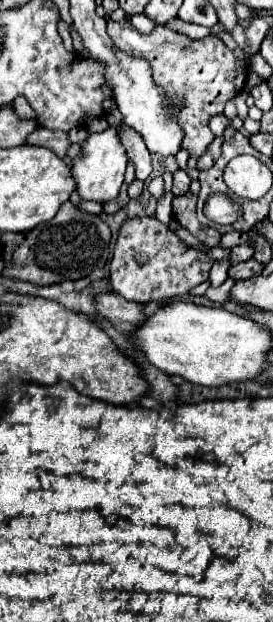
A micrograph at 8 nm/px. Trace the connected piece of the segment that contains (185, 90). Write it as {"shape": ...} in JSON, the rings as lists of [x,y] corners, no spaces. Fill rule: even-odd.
{"shape":[[[109,20],[107,32],[119,50],[137,58],[147,58],[157,86],[163,88],[169,96],[185,102],[185,108],[179,114],[179,124],[185,132],[183,148],[187,148],[191,156],[199,158],[215,138],[215,134],[209,130],[209,118],[223,114],[225,104],[233,100],[245,86],[245,62],[237,60],[235,54],[217,36],[191,40],[189,36],[179,34],[167,26],[155,26],[151,34],[139,34],[127,20]]]}

